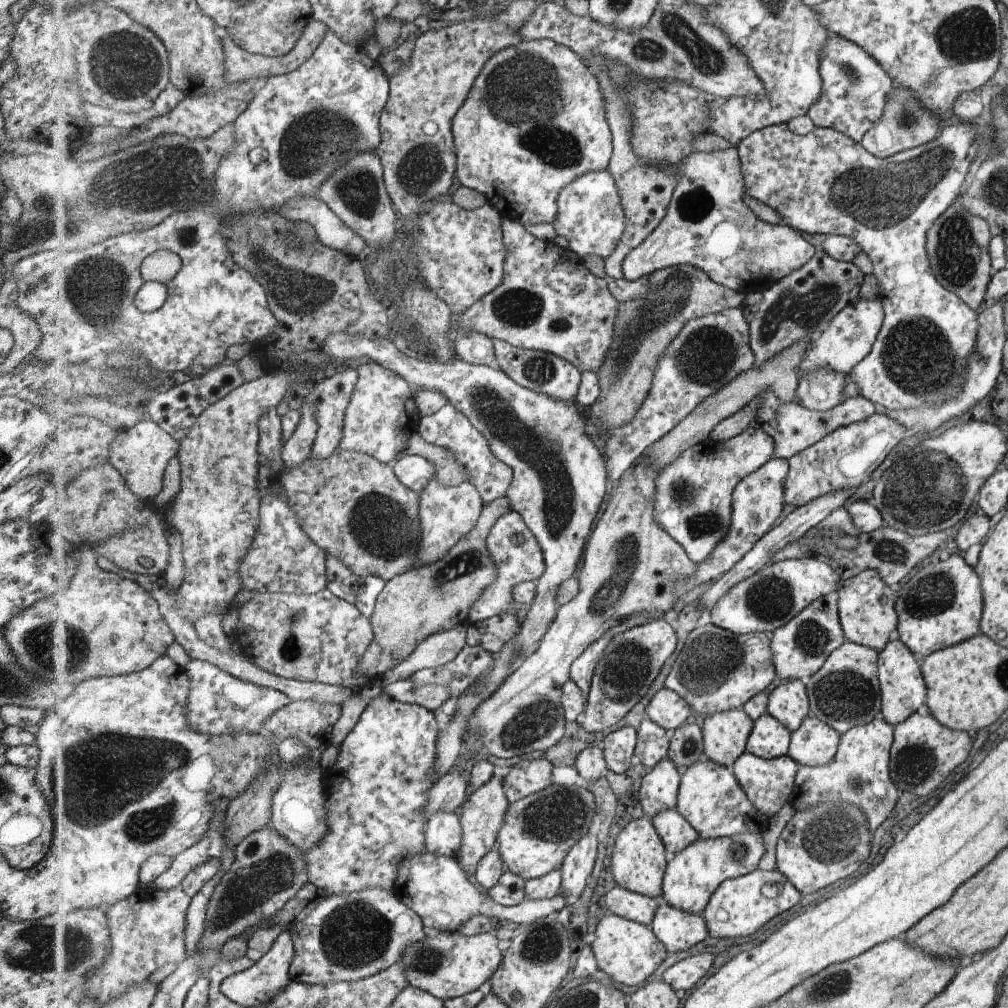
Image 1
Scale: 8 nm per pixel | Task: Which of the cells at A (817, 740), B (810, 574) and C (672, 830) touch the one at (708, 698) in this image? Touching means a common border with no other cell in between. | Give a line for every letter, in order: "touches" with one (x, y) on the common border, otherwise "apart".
A: apart
B: touches (738, 633)
C: apart

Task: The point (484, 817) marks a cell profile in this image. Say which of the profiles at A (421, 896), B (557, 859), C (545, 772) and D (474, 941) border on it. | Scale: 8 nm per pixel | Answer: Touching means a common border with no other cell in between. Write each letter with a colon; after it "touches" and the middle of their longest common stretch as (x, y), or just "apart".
A: touches (460, 866)
B: touches (502, 825)
C: touches (504, 790)
D: apart

